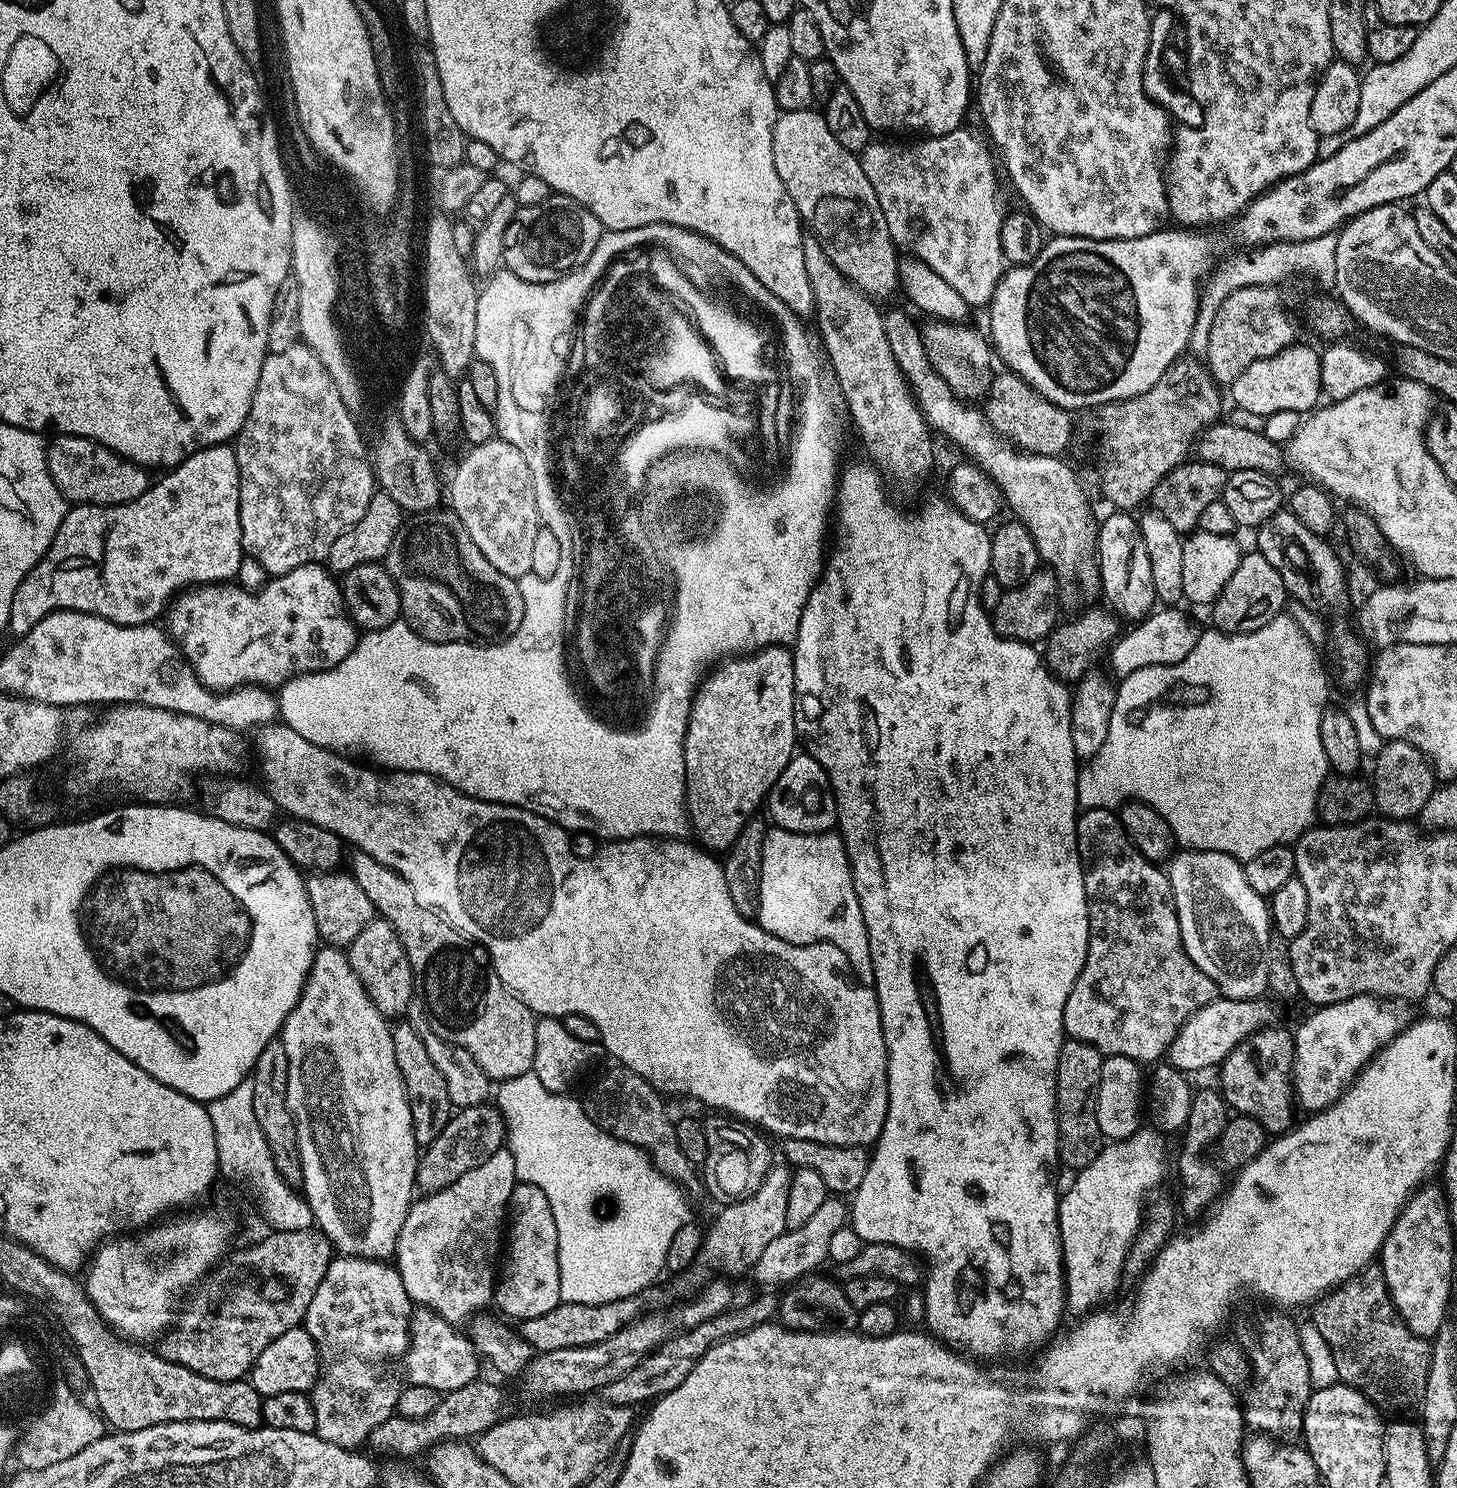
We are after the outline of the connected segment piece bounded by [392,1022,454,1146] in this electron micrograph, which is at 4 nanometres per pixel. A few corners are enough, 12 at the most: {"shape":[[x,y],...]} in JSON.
{"shape":[[411,1023],[392,1028],[417,1145],[446,1130],[446,1078]]}

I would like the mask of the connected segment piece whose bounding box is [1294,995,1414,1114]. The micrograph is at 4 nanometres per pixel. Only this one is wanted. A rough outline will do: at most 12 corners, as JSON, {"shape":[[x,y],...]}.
{"shape":[[1371,995],[1312,1010],[1294,1032],[1301,1109],[1329,1108],[1413,1023]]}

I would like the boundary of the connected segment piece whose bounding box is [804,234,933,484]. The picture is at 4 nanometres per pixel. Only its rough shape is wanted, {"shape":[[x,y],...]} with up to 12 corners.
{"shape":[[811,234],[816,328],[871,463],[900,484],[933,433],[881,309]]}

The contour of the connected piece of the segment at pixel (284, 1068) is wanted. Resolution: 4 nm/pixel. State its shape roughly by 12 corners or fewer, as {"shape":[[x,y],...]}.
{"shape":[[283,1039],[258,1054],[254,1118],[290,1187],[304,1182]]}

